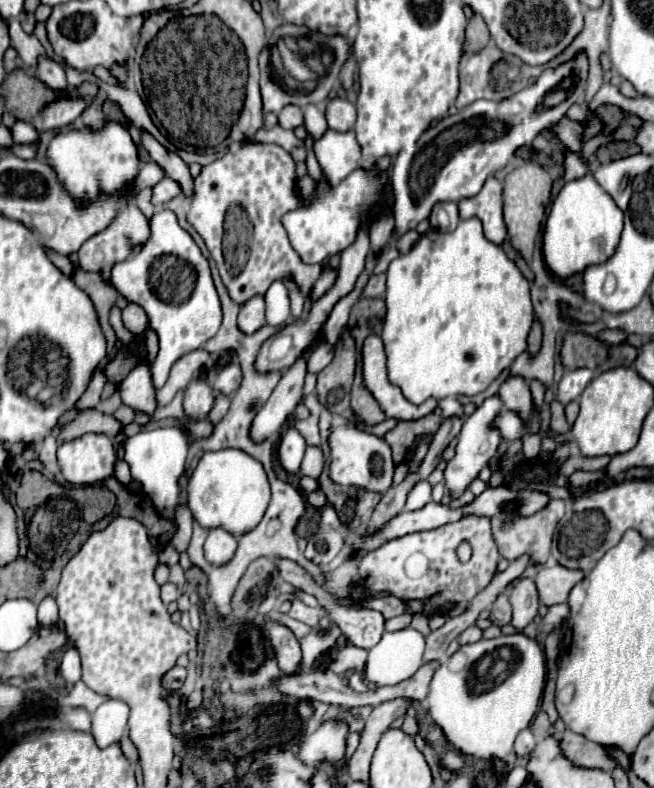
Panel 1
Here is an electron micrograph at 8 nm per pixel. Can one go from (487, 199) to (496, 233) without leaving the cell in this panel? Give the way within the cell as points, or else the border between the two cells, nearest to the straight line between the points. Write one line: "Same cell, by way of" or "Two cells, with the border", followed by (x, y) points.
Same cell, by way of (495, 216)

